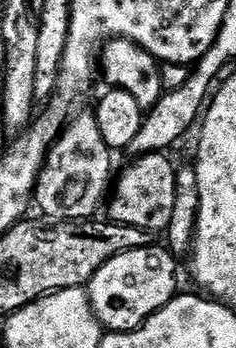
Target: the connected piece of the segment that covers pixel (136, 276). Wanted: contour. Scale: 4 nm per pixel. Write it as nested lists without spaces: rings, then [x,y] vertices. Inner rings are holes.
[[[164,245],[137,246],[134,250],[125,248],[113,258],[107,259],[87,283],[89,302],[93,305],[97,321],[105,328],[129,328],[150,318],[156,310],[166,306],[178,293],[177,264],[179,264],[178,259]]]

